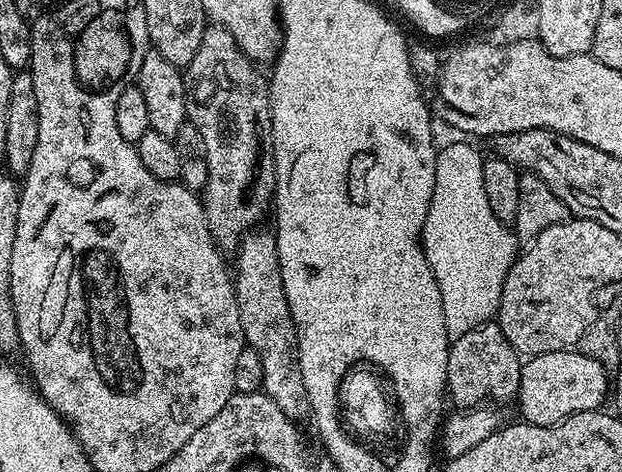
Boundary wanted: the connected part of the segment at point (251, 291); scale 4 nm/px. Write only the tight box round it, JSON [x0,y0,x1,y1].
[233,229,311,421]

